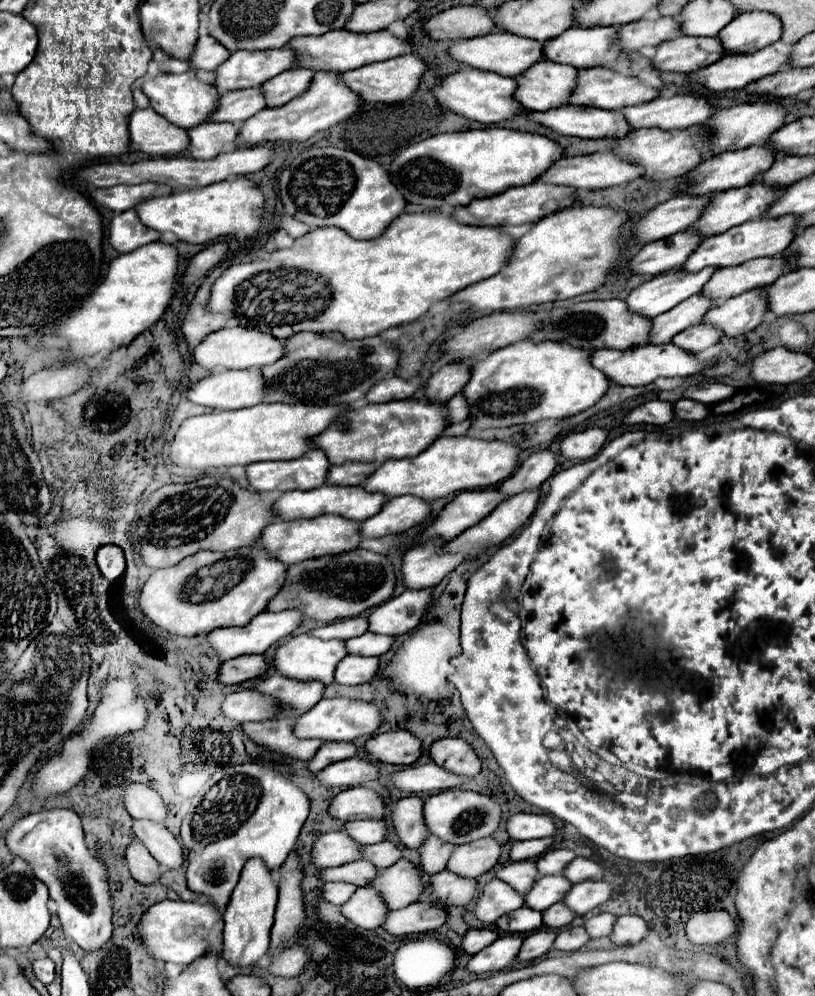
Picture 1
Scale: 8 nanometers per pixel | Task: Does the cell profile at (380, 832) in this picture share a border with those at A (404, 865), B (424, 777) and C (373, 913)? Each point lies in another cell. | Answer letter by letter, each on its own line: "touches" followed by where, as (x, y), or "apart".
A: apart
B: apart
C: apart

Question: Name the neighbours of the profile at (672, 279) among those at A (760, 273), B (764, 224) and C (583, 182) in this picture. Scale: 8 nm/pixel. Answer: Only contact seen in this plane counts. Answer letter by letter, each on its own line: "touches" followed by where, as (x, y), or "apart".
A: touches (709, 279)
B: touches (699, 269)
C: apart

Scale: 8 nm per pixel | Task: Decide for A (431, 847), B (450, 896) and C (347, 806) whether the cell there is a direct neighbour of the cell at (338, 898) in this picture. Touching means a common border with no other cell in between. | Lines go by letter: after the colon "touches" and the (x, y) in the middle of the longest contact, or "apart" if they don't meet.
A: apart
B: apart
C: apart

